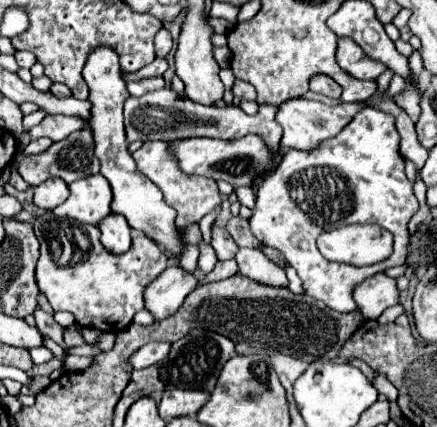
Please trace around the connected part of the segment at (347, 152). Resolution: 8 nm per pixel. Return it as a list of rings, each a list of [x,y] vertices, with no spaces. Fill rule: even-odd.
[[[364,107],[336,137],[328,139],[324,147],[286,153],[280,167],[258,187],[258,201],[248,223],[258,243],[280,251],[298,271],[306,295],[324,301],[334,311],[348,313],[356,309],[352,291],[358,283],[388,267],[404,265],[408,253],[408,223],[416,211],[418,199],[404,173],[400,135],[394,119],[388,113]],[[360,221],[382,221],[376,225],[394,235],[394,253],[386,261],[354,267],[328,261],[320,255],[316,247],[320,233]]]

